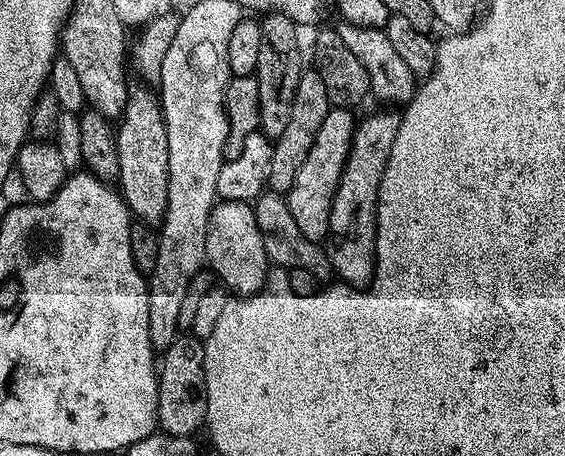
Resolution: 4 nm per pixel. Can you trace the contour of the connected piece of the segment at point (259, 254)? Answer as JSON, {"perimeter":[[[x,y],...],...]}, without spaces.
{"perimeter":[[[218,201],[209,212],[209,231],[205,249],[207,266],[216,277],[221,277],[220,285],[237,296],[257,294],[267,284],[271,274],[271,263],[263,248],[263,236],[255,224],[255,212],[247,202]]]}

